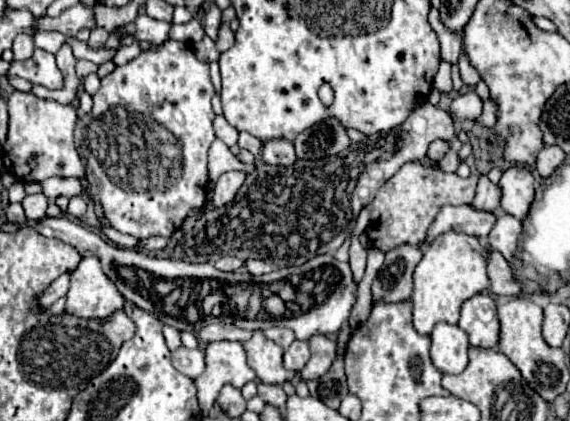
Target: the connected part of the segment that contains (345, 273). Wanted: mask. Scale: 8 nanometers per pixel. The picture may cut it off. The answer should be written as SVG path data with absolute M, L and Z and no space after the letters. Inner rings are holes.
M319 255L319 257L313 257L311 261L307 261L305 265L301 267L291 267L291 269L275 269L267 275L261 275L257 277L257 283L275 283L275 281L281 281L281 279L287 279L291 275L301 275L303 279L309 279L315 283L311 295L315 297L317 295L317 301L313 307L309 307L305 313L297 315L297 317L291 317L291 319L281 319L281 321L271 321L271 319L241 319L241 327L245 329L269 329L273 325L283 325L283 327L289 327L297 339L303 339L307 341L309 337L313 337L315 333L323 333L323 335L329 335L329 333L337 333L341 329L343 323L347 323L349 315L351 315L351 309L357 301L357 281L353 279L353 273L351 273L351 267L349 263L341 263L337 261L335 257L331 255Z

